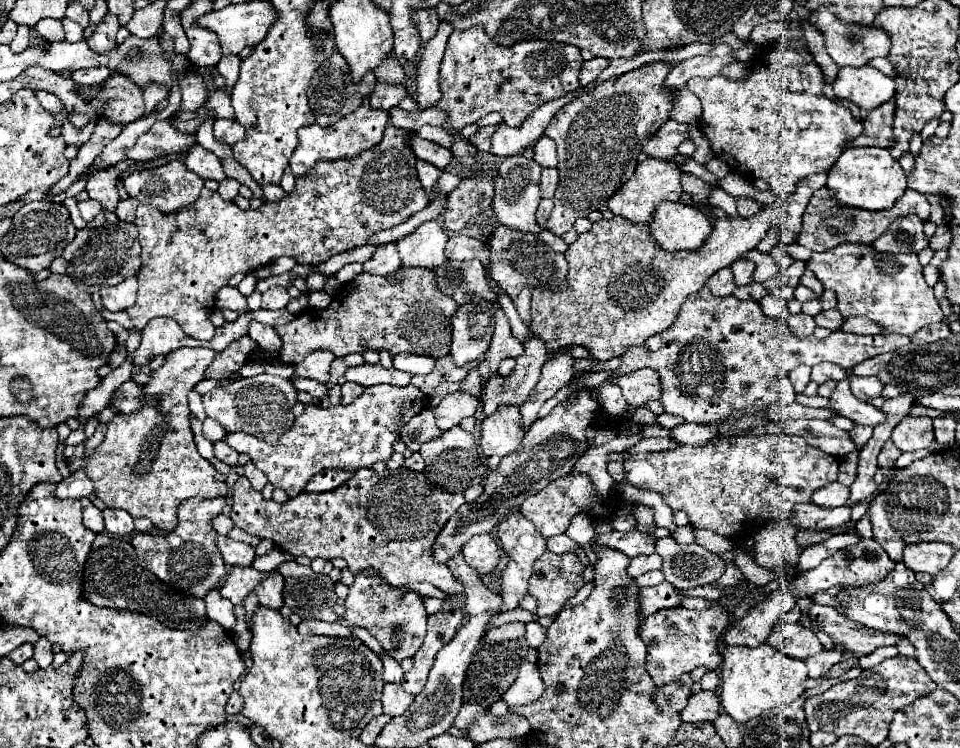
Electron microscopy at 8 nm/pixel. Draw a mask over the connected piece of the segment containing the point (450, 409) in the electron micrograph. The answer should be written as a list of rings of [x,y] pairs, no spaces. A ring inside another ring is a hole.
[[[453,393],[453,395],[447,395],[437,407],[435,407],[435,419],[437,419],[437,427],[447,431],[455,425],[461,423],[463,417],[469,417],[469,415],[475,415],[479,407],[479,399],[477,397],[471,397],[467,393]]]

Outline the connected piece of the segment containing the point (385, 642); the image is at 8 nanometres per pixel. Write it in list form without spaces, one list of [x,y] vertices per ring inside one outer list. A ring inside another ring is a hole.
[[[365,571],[355,577],[355,583],[349,587],[349,595],[345,599],[345,609],[345,619],[349,625],[365,627],[395,661],[413,657],[425,639],[427,613],[421,597],[413,591],[393,589],[383,579],[375,577],[373,571]]]

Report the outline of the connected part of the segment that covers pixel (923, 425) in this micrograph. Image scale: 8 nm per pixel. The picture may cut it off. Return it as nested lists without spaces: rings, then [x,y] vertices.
[[[905,417],[891,435],[901,451],[917,451],[933,445],[933,425],[929,417]]]

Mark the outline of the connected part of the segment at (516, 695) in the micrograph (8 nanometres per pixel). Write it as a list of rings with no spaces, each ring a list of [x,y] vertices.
[[[523,663],[519,669],[517,681],[503,693],[501,699],[507,703],[509,709],[513,709],[513,707],[521,707],[537,701],[543,695],[543,689],[545,689],[545,683],[539,675],[537,665]]]

